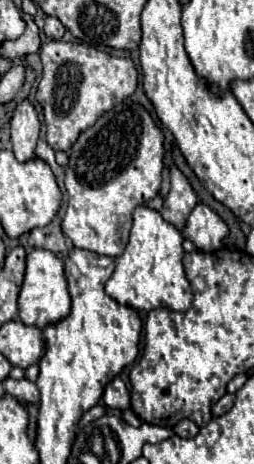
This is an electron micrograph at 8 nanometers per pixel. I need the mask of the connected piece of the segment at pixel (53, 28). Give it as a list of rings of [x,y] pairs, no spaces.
[[[47,16],[45,18],[45,34],[51,38],[51,40],[61,40],[63,38],[63,34],[65,34],[65,26],[61,24],[61,20],[59,18],[55,18],[55,16]]]

